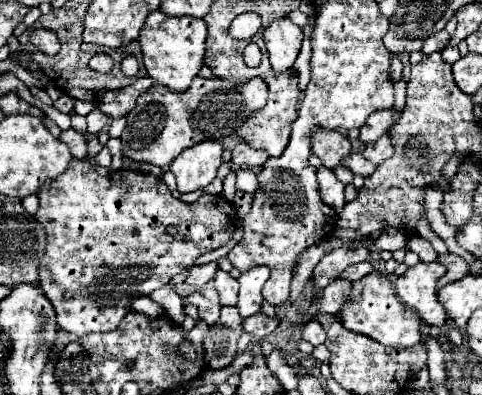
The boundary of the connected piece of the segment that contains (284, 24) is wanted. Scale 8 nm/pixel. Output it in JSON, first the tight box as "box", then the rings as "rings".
{"box":[264,18,304,72],"rings":[[[288,18],[274,20],[264,32],[264,42],[272,68],[280,72],[290,70],[300,52],[302,40],[304,40],[302,30],[296,24],[292,24]]]}

